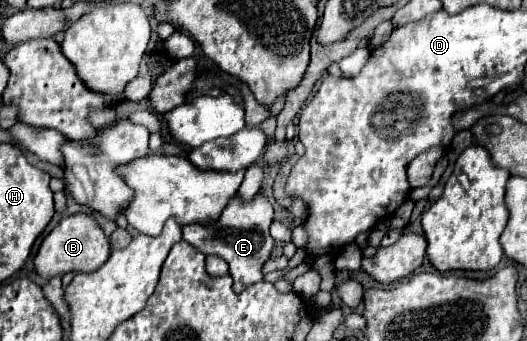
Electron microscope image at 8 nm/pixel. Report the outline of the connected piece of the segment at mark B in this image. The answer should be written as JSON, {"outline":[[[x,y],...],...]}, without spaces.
{"outline":[[[73,214],[73,216],[65,216],[41,242],[41,248],[35,256],[35,272],[43,278],[55,278],[55,276],[63,276],[67,272],[95,272],[99,266],[103,266],[109,258],[111,246],[109,246],[109,238],[103,234],[103,230],[99,228],[99,224],[95,222],[93,216],[89,214]]]}

